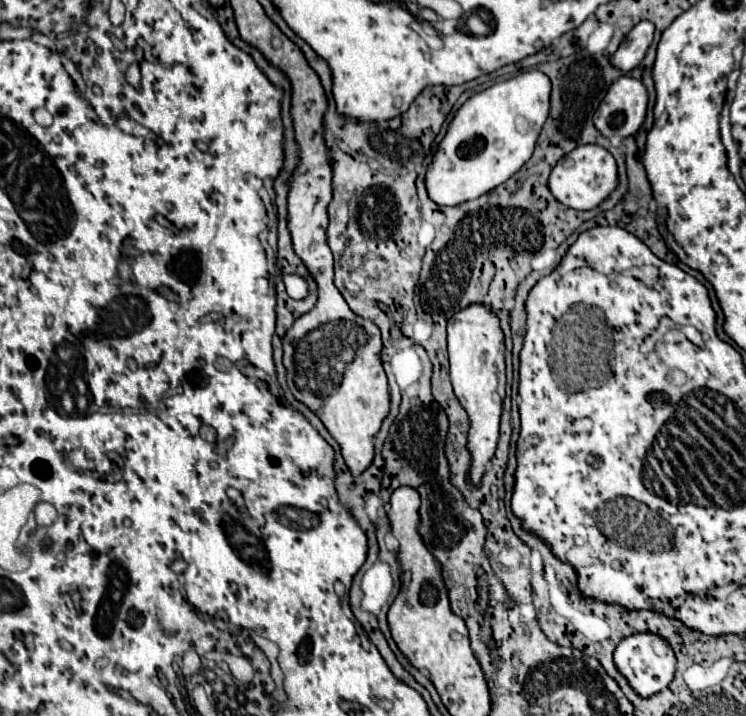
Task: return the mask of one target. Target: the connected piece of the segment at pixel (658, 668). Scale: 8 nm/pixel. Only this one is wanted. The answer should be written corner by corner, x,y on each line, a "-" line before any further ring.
634,633
632,637
624,637
614,651
614,663
618,671
628,679
632,689
642,695
650,697
670,685
676,671
676,655
664,637
656,637
654,633

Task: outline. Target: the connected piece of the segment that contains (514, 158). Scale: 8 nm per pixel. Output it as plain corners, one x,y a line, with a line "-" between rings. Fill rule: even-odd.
538,69
520,73
508,81
494,83
492,87
472,95
454,115
446,137
442,139
430,167
426,173
426,189
434,203
438,205
460,205
464,201
476,199
498,185
506,183
520,167
532,157
540,129
548,119
548,105
550,105
550,91
552,83
548,75

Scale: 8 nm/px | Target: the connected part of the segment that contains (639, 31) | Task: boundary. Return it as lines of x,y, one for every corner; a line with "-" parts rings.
640,21
624,39
624,43
620,45
620,49
612,55
612,65
622,69
624,73
632,71
634,67
638,67
648,51
648,47
652,45
654,39
654,25
650,21

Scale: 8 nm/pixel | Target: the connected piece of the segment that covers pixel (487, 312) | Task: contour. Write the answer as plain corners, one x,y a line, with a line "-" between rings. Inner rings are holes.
468,305
448,321
448,355
450,379
454,393
470,417
468,449
472,453
470,485
478,485
486,463
494,455
498,443
498,425
502,415
502,401
506,397
506,363
504,363
504,333
500,319
490,305

